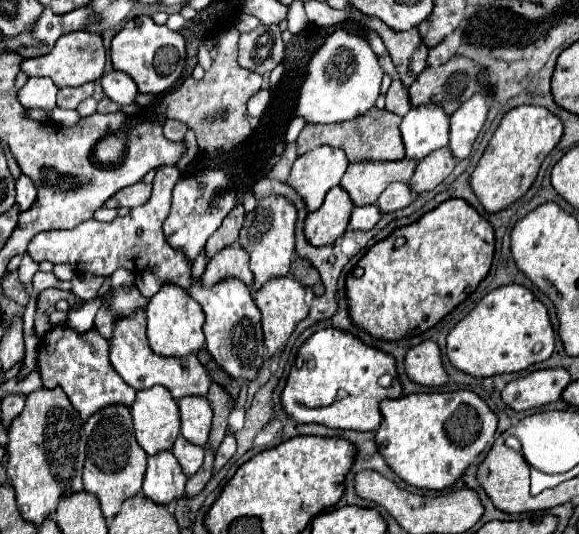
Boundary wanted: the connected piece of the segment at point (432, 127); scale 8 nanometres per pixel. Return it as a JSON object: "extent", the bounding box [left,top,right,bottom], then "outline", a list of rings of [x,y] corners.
{"extent":[401,102,449,160],"outline":[[[431,102],[431,104],[421,104],[421,106],[413,106],[413,108],[403,116],[401,134],[403,134],[407,158],[421,160],[421,158],[425,158],[429,152],[447,146],[447,142],[449,142],[449,114],[443,112],[443,106],[439,106],[439,104],[435,104],[435,102]]]}

